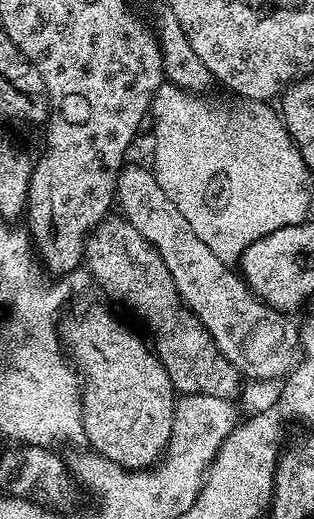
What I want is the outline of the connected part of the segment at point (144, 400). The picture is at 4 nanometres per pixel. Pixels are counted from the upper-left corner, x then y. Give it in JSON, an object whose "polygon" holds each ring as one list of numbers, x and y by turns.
{"polygon":[[104,308,90,309,69,330,68,336,66,332,66,344,70,349,70,356,76,359,76,364,84,375,82,401,84,435,87,443,99,455,110,458,112,462,118,462,123,468,133,470,153,467,167,452,178,399,178,393,170,382,170,374,166,374,162,362,152,351,149,341,141,336,135,336,122,321,115,320]]}

